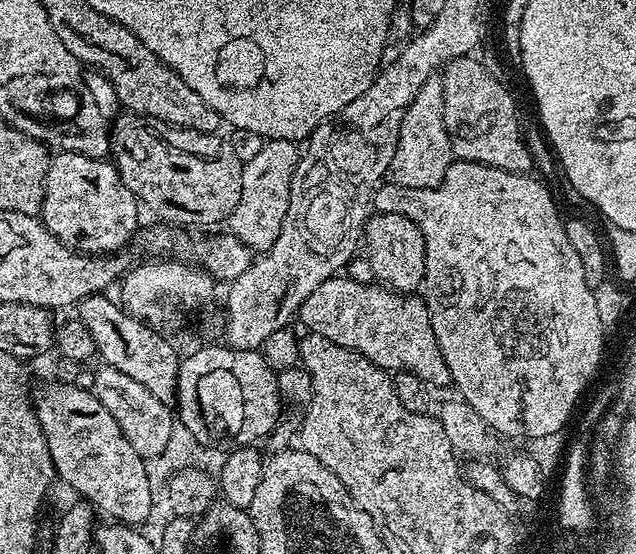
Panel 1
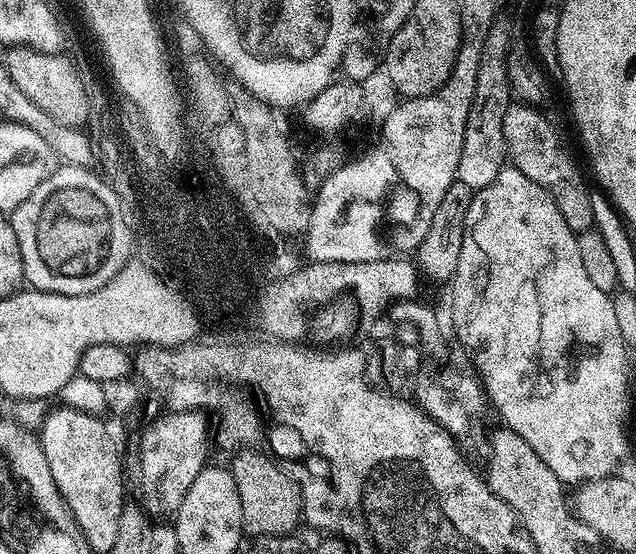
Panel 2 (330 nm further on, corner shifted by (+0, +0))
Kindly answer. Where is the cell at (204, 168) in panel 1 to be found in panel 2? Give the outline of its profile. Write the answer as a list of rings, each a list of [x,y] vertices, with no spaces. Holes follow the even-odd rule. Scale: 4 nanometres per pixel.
[[[16,46],[9,49],[4,65],[11,80],[24,96],[43,109],[54,121],[79,129],[88,123],[88,102],[76,69],[71,59],[61,53],[42,53],[33,48]]]

